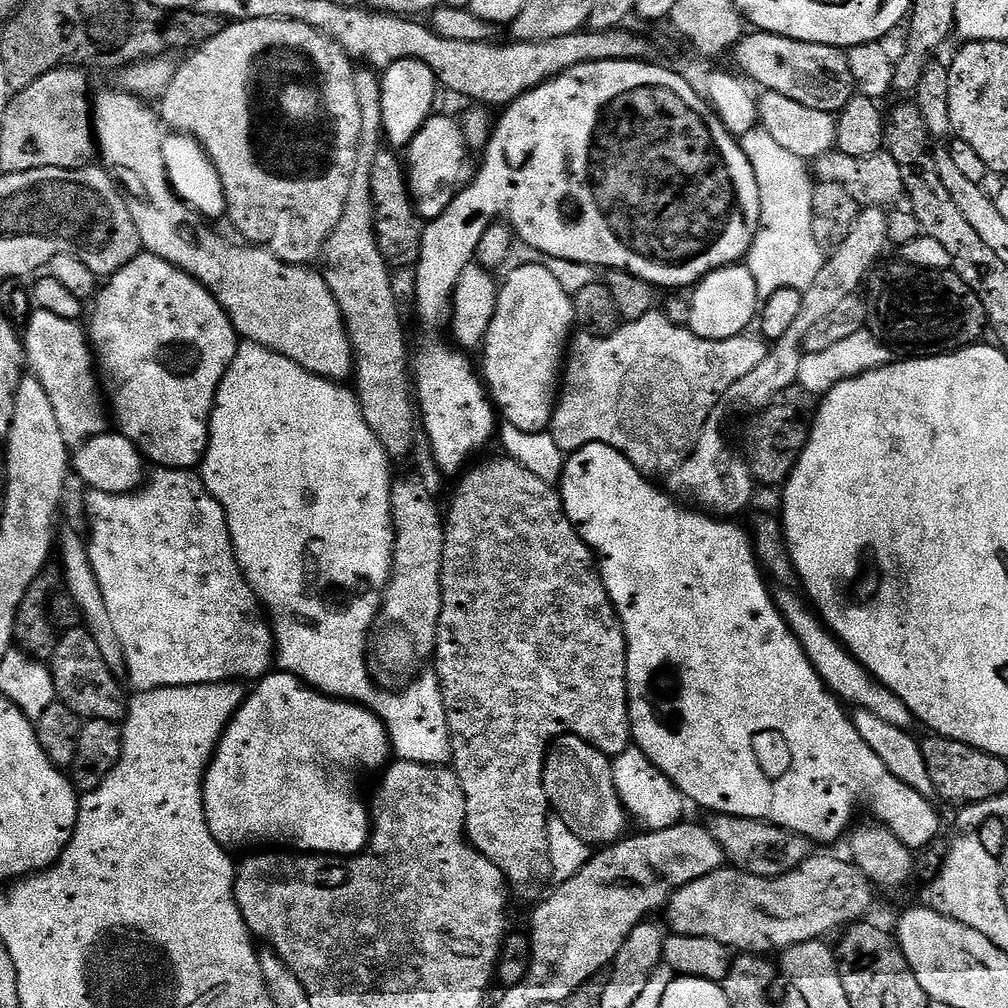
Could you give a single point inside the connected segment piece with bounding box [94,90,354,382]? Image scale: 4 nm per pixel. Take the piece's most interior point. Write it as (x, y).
(288, 308)

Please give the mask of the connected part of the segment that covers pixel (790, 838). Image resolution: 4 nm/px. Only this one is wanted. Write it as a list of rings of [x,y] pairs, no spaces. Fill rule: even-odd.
[[[712,814],[707,817],[706,827],[722,846],[727,863],[731,867],[755,876],[781,876],[806,862],[813,855],[813,841],[806,839],[797,832],[787,832],[777,824],[767,824],[764,820],[742,818],[741,816],[721,816]]]

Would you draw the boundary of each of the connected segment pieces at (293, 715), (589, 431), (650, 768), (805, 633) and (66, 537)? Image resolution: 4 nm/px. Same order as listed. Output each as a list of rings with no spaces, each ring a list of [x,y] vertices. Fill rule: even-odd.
[[[273,671],[263,677],[255,685],[256,688],[247,693],[244,704],[232,715],[232,720],[220,737],[220,743],[216,745],[216,753],[208,764],[208,771],[204,774],[204,813],[206,822],[210,826],[210,834],[223,848],[235,850],[235,848],[248,848],[253,846],[287,846],[301,854],[319,854],[321,856],[359,856],[368,846],[370,835],[370,808],[367,803],[360,801],[356,793],[356,775],[359,772],[376,772],[389,763],[390,745],[388,731],[384,729],[383,722],[365,708],[362,704],[353,704],[351,700],[337,700],[334,696],[326,696],[323,692],[317,692],[315,688],[309,688],[304,681],[292,676],[289,672]]]
[[[660,310],[621,323],[620,329],[609,336],[573,335],[566,353],[562,387],[552,412],[550,431],[554,442],[558,442],[566,454],[587,444],[605,444],[622,453],[645,476],[667,477],[686,462],[706,422],[719,409],[726,390],[766,358],[769,345],[753,336],[741,334],[725,340],[707,340],[695,336],[689,327],[674,326],[674,322],[666,319]]]
[[[630,746],[621,756],[612,760],[612,777],[624,810],[633,821],[641,820],[643,827],[649,832],[666,830],[670,826],[681,823],[685,819],[685,796],[674,786],[674,782],[658,766],[646,758],[646,754],[635,746]]]
[[[780,590],[775,593],[776,607],[779,608],[782,618],[790,626],[792,636],[798,638],[806,658],[814,666],[814,670],[822,678],[829,692],[837,700],[856,710],[870,710],[877,718],[890,722],[890,726],[911,729],[914,724],[912,711],[898,698],[898,694],[891,692],[876,677],[871,676],[867,670],[853,658],[852,653],[832,635],[819,615],[812,613],[804,606],[805,601],[792,590]]]
[[[61,531],[58,536],[58,556],[60,552],[58,564],[62,569],[63,587],[65,589],[68,587],[68,592],[72,595],[77,610],[84,615],[83,627],[87,628],[89,634],[94,638],[98,650],[102,650],[102,658],[106,661],[106,666],[110,666],[110,670],[117,678],[127,677],[126,654],[122,654],[122,642],[114,631],[114,622],[106,610],[106,598],[102,598],[102,586],[98,586],[98,578],[94,574],[94,566],[90,562],[85,537],[79,536],[76,532],[63,532]]]

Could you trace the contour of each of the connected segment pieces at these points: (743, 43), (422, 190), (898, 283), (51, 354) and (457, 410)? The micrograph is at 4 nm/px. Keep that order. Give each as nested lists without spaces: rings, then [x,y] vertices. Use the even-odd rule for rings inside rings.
[[[752,30],[734,46],[735,56],[739,71],[753,85],[761,84],[764,92],[786,94],[786,98],[794,98],[794,102],[802,102],[802,106],[810,106],[810,110],[838,114],[857,95],[848,53],[843,48]]]
[[[433,114],[414,134],[406,149],[406,175],[408,193],[412,196],[412,205],[420,219],[427,222],[438,218],[446,206],[456,196],[461,187],[460,175],[464,172],[464,159],[470,155],[470,149],[464,142],[464,129],[459,119]]]
[[[897,262],[877,267],[866,284],[866,303],[868,306],[867,331],[876,335],[884,344],[893,349],[913,348],[917,357],[946,356],[949,352],[959,352],[971,344],[985,339],[984,331],[989,331],[988,315],[974,290],[962,282],[957,272],[951,270],[930,270],[913,264]]]
[[[36,310],[27,322],[28,333],[25,331],[22,336],[27,367],[31,375],[42,382],[42,390],[49,395],[54,415],[58,417],[58,426],[62,426],[62,434],[70,446],[84,444],[106,431],[106,404],[100,401],[102,392],[98,387],[94,353],[85,329],[80,326],[75,320]]]
[[[424,340],[417,352],[415,349],[414,396],[422,417],[423,435],[428,435],[432,447],[433,462],[446,475],[455,477],[465,471],[467,460],[479,448],[486,447],[491,440],[493,443],[498,432],[498,412],[477,365],[475,368],[459,347],[449,344],[444,340]]]

